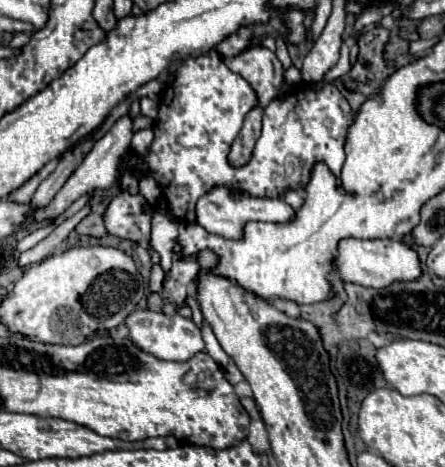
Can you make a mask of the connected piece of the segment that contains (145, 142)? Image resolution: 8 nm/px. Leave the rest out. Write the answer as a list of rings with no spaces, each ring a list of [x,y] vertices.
[[[151,128],[141,130],[141,132],[135,132],[135,134],[133,134],[133,140],[131,140],[131,148],[133,148],[137,154],[145,156],[145,154],[149,152],[149,146],[151,146],[153,138],[155,138],[155,134],[153,134]]]

